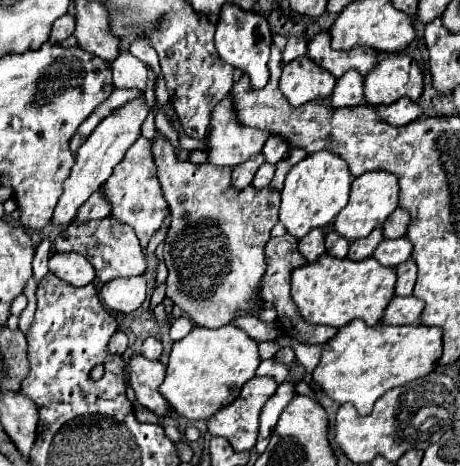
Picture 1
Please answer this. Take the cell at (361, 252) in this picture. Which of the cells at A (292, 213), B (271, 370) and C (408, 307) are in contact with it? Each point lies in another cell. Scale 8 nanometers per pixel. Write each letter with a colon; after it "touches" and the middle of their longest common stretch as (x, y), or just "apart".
A: apart
B: apart
C: apart

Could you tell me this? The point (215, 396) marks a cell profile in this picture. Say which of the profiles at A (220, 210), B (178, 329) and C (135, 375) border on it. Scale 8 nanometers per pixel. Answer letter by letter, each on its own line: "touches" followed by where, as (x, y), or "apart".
A: touches (213, 328)
B: touches (186, 334)
C: touches (161, 393)

